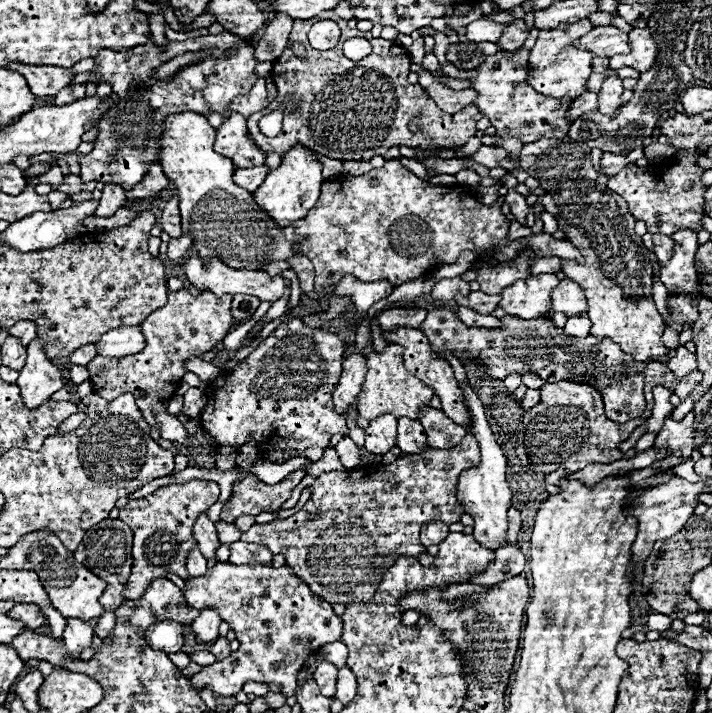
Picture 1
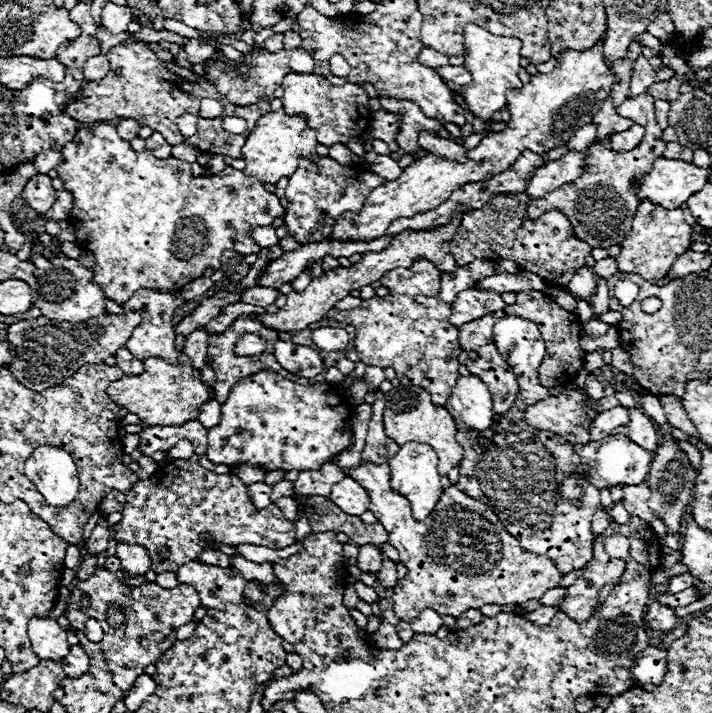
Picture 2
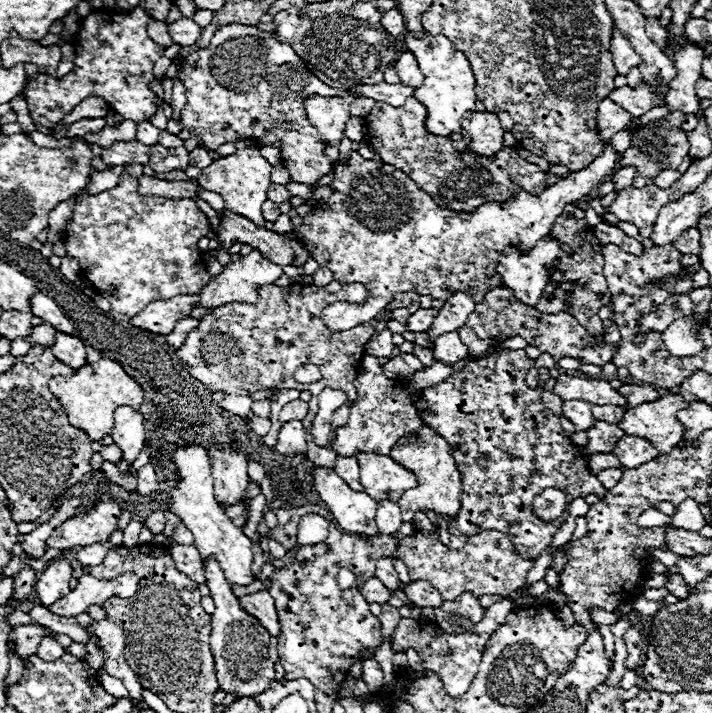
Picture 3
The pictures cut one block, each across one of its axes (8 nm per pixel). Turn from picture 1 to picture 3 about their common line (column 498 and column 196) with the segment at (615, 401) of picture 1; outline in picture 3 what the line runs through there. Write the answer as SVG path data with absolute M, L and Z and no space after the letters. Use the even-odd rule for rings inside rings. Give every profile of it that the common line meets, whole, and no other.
M268 284L258 290L256 304L224 304L214 308L212 314L202 316L196 330L192 330L178 350L178 358L186 366L186 370L208 390L224 390L232 394L252 394L268 388L296 388L312 392L312 400L308 402L308 414L302 420L304 428L310 428L312 418L318 412L318 396L324 388L342 390L348 398L344 406L334 410L332 428L340 428L348 422L350 404L356 400L354 380L364 356L364 344L370 340L374 332L374 320L360 324L356 328L344 332L328 332L324 322L320 320L322 308L335 301L362 303L368 296L363 284L345 284L337 294L327 293L318 286L306 284L290 284L290 286L274 286ZM300 364L316 364L322 372L322 380L316 384L298 384L292 374Z

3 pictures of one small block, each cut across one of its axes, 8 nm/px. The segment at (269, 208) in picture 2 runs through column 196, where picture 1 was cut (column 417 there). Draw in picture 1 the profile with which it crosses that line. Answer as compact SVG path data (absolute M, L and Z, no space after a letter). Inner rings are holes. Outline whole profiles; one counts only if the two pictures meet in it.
M196 112L170 114L166 116L164 126L162 126L162 138L158 142L158 148L160 148L158 162L162 164L164 174L170 178L170 182L174 182L178 188L184 234L192 238L196 252L204 256L204 260L208 260L208 256L216 256L218 260L224 260L224 264L228 264L230 268L260 270L262 264L268 264L274 260L286 260L296 254L308 256L316 266L314 292L330 296L330 308L322 314L304 316L302 322L306 326L322 328L334 316L354 308L348 296L338 296L336 292L324 292L324 286L328 284L336 286L344 274L354 274L362 282L376 282L376 280L386 278L390 284L400 286L408 280L426 276L426 272L438 268L440 264L456 262L462 250L474 250L476 260L472 262L474 264L472 270L478 274L476 280L480 284L480 290L486 294L498 294L508 284L520 278L532 276L530 266L528 266L532 258L554 254L558 258L572 258L584 264L584 258L580 256L574 244L570 244L568 240L554 240L550 234L534 234L534 236L518 238L514 242L506 242L510 220L502 214L500 206L496 204L484 206L472 194L464 194L458 186L454 186L454 190L450 190L448 186L432 186L420 180L408 168L404 168L398 158L386 160L382 168L372 168L368 174L339 176L334 180L324 181L322 194L318 202L314 204L314 208L310 210L310 218L302 218L290 228L276 228L276 224L272 224L272 218L266 216L266 212L252 200L252 194L232 184L234 164L232 160L212 150L214 136L216 132L208 124L206 116L196 114Z

